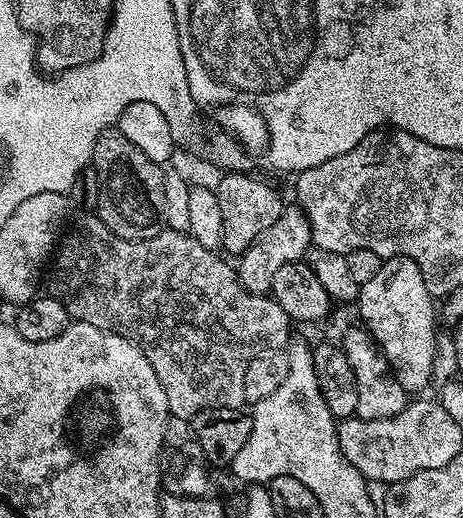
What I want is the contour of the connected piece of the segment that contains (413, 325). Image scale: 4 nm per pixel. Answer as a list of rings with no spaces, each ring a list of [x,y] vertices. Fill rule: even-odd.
[[[412,259],[383,260],[380,275],[360,284],[359,305],[359,322],[376,338],[404,390],[415,393],[429,385],[435,359],[438,307],[428,292],[422,269]]]

